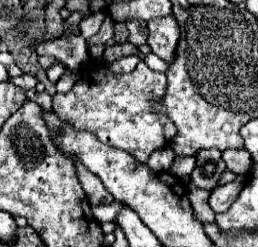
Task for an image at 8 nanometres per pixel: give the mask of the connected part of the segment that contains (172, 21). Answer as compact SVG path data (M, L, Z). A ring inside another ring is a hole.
M174 16L166 20L152 20L148 22L148 48L152 54L160 56L164 62L172 62L180 38L180 28Z

